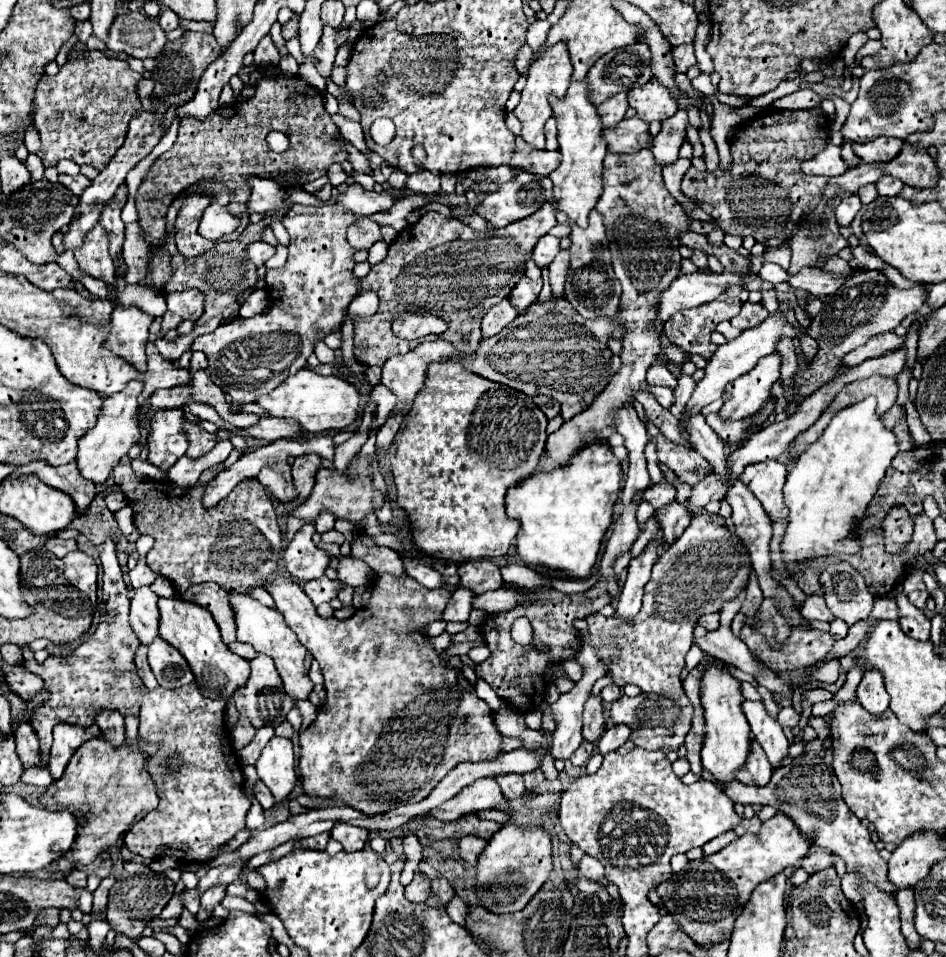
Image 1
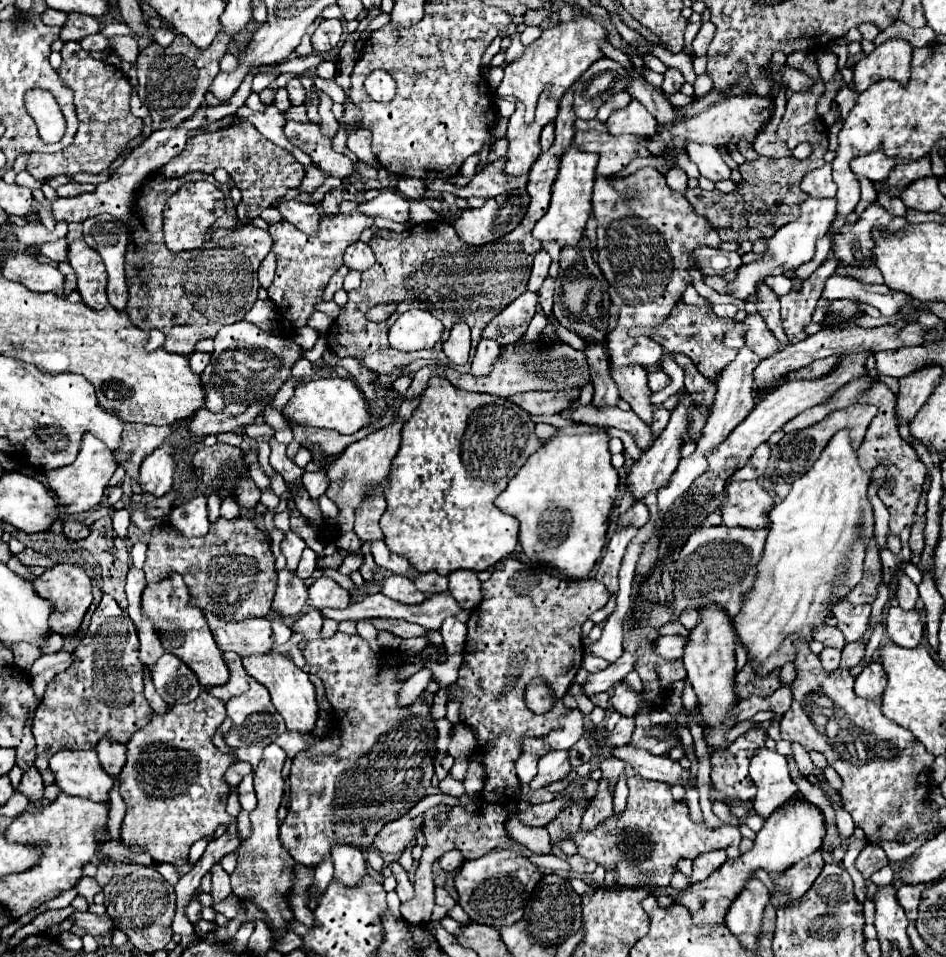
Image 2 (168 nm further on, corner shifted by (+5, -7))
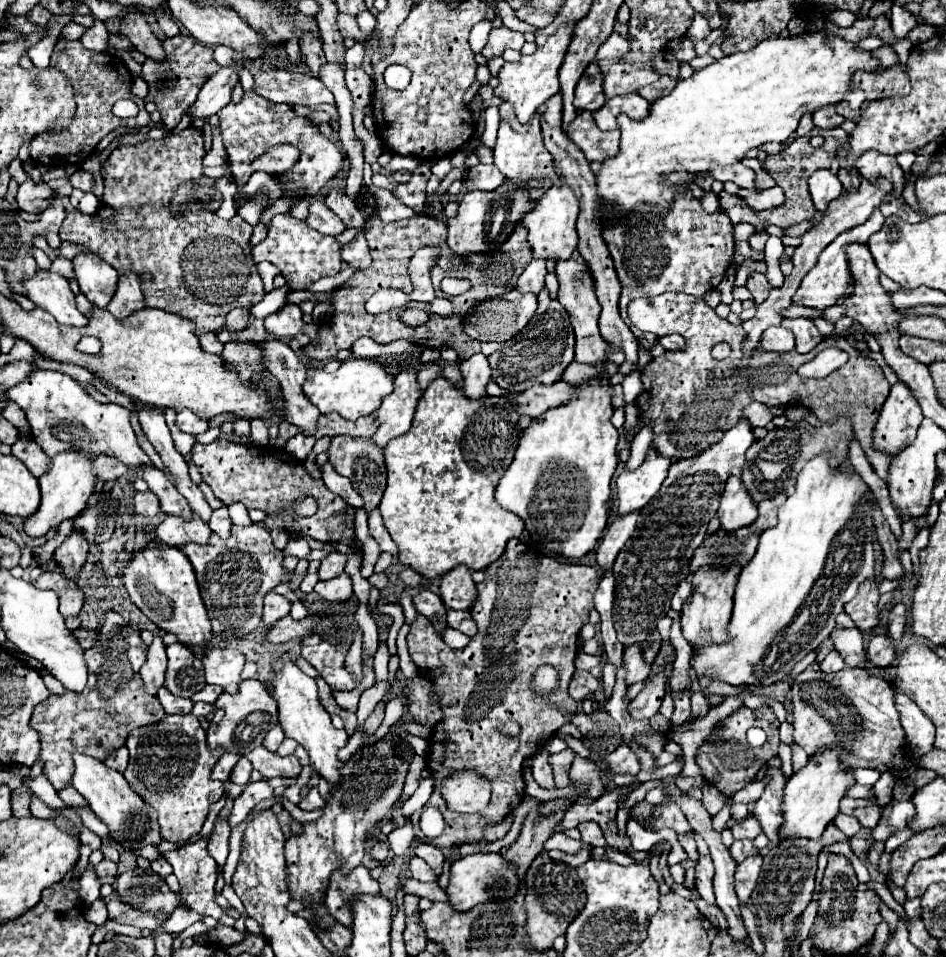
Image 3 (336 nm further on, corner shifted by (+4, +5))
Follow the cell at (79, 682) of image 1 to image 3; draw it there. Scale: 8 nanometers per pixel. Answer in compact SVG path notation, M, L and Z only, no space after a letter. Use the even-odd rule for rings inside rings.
M106 611L96 629L94 645L84 653L88 665L88 685L82 693L64 691L62 695L50 695L32 713L32 727L40 733L44 775L54 785L62 789L70 785L72 779L72 751L88 753L100 761L106 755L124 745L132 729L148 723L160 721L166 713L156 695L150 695L138 675L146 661L148 645L142 641L140 633L126 625L124 617L116 611Z

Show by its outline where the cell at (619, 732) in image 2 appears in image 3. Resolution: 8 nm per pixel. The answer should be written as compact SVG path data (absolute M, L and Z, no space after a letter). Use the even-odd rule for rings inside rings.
M658 673L646 683L646 687L636 695L636 699L630 701L628 715L638 721L652 719L658 713L664 695L666 695L666 677L664 673Z

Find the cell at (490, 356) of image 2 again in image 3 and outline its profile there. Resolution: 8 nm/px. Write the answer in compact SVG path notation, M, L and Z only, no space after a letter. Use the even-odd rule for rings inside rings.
M476 353L472 355L470 359L462 361L460 363L460 369L462 369L462 375L464 375L464 393L470 395L470 397L480 397L486 393L486 385L490 381L490 375L492 375L492 369L490 369L490 361L484 353Z

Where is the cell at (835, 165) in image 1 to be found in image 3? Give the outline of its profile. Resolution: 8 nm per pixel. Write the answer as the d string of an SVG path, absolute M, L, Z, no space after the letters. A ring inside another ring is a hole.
M818 169L808 179L810 195L818 211L826 211L828 203L842 193L842 183L830 169Z

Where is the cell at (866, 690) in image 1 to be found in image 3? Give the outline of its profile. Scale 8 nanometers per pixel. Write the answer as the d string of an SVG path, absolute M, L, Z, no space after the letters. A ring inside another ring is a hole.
M876 635L870 639L870 643L866 647L866 655L868 655L868 661L872 663L872 667L884 669L884 667L890 667L892 661L896 659L896 649L888 637Z

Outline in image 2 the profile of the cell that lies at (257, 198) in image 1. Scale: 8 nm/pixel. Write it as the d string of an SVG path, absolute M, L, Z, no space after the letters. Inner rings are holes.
M283 201L281 205L277 205L277 209L283 213L283 217L293 223L299 231L311 235L317 235L319 229L319 219L323 217L323 209L317 205L307 205L307 203L299 203L299 201Z

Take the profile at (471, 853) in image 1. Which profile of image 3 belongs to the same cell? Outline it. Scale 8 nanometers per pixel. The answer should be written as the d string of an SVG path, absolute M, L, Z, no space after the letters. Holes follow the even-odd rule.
M420 843L416 849L414 849L414 853L418 855L418 857L422 857L438 875L442 873L442 865L444 865L444 861L446 861L446 857L444 857L444 853L438 849L438 847L434 847L434 845L426 845L426 843Z

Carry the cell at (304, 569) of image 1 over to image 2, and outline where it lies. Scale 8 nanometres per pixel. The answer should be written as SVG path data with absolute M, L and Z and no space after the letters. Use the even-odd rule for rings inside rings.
M287 569L279 571L277 591L273 597L273 611L281 617L301 615L305 601L307 601L307 585L303 583L303 579L299 579L295 573L289 573Z

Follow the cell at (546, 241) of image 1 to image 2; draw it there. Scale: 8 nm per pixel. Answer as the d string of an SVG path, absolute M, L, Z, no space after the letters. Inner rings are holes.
M539 251L535 255L535 263L533 263L533 269L531 269L531 277L529 277L529 285L527 285L527 291L533 291L537 293L541 283L545 281L547 277L547 271L549 271L549 265L551 265L551 257L547 251Z

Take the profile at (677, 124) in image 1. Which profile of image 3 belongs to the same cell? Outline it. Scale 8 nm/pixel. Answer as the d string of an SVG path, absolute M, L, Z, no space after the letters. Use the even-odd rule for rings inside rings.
M616 31L602 43L602 47L596 53L596 59L622 59L630 53L630 43Z

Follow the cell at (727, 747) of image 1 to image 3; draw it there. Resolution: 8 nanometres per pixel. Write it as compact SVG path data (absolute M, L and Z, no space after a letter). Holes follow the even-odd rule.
M702 567L702 571L696 571L692 575L692 595L688 603L684 603L682 609L682 635L686 641L696 647L696 639L700 633L710 633L710 639L714 643L724 643L728 639L728 623L732 615L732 603L734 603L734 587L736 587L738 573L730 569L712 569Z

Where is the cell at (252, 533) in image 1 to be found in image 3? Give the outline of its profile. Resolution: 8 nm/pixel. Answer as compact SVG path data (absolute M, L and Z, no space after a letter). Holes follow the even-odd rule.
M252 523L250 527L232 525L228 539L212 533L206 545L186 543L178 549L190 559L196 571L202 601L212 621L212 631L226 633L228 639L240 639L258 629L262 621L264 597L282 581L284 575L284 555L274 547L268 529L260 523Z

